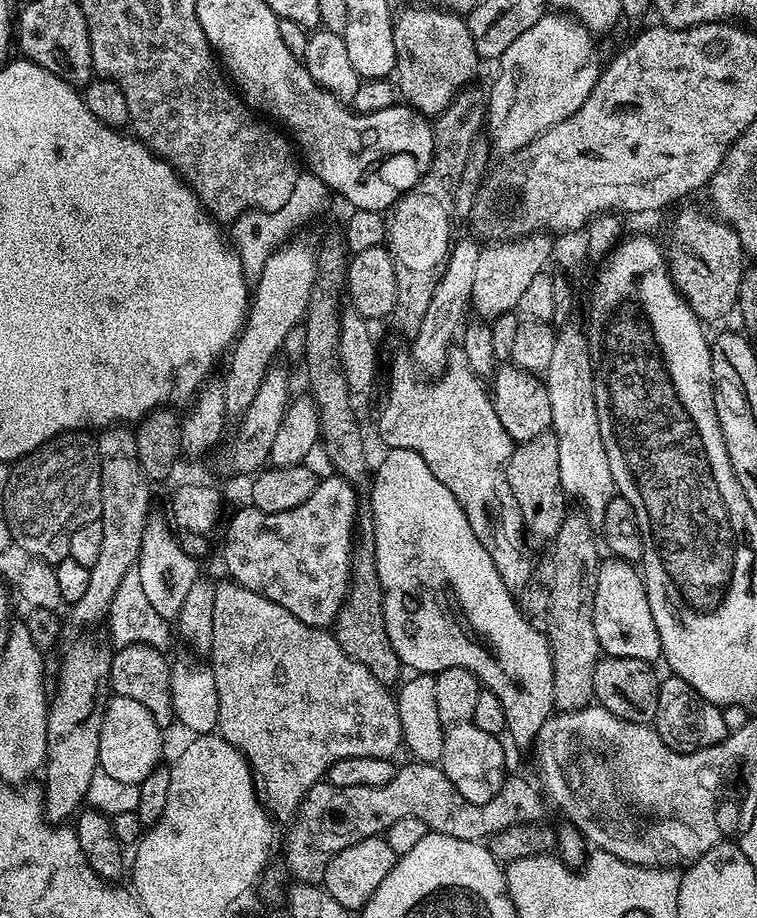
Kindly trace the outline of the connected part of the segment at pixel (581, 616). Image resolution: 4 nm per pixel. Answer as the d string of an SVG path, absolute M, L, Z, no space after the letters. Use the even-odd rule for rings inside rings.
M569 511L565 515L556 539L551 541L552 548L552 593L548 596L548 645L552 648L552 669L554 670L554 705L561 712L573 712L589 707L593 703L592 679L596 663L602 659L598 634L594 634L594 598L596 583L602 563L601 545L594 533L594 526L583 511Z

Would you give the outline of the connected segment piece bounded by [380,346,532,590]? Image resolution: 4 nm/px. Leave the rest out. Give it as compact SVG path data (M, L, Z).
M463 347L452 348L443 372L435 378L425 378L413 361L407 355L404 356L398 357L388 372L388 393L380 408L380 436L388 448L414 450L414 454L418 454L422 462L434 470L434 478L438 478L438 482L442 482L442 486L446 486L446 490L458 498L458 506L462 506L470 522L470 530L478 534L478 542L482 542L490 558L494 558L494 566L498 566L498 574L502 574L506 586L519 590L532 576L532 560L520 545L521 519L510 507L513 499L508 485L508 463L512 457L514 441L510 434L506 434L502 422L498 422L489 389L470 366Z

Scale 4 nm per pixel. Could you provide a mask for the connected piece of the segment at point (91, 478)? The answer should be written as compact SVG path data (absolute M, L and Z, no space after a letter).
M87 431L64 432L15 461L2 500L2 515L17 549L53 566L67 560L71 536L102 514L102 478L95 439Z

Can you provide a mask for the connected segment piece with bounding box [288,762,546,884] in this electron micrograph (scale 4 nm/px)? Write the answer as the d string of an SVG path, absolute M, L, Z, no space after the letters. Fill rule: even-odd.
M408 762L408 765L397 767L394 778L382 786L334 786L327 782L321 782L313 786L304 795L304 801L300 803L300 808L296 812L296 817L290 822L292 828L288 832L288 868L296 875L297 881L306 884L320 884L326 874L326 866L342 850L346 850L351 844L362 842L371 836L380 836L387 833L398 818L418 818L426 822L426 826L438 834L450 834L450 838L462 838L463 840L487 841L488 837L498 834L499 831L519 824L539 824L545 818L544 804L545 797L541 789L535 783L532 784L524 776L512 774L505 779L504 784L490 798L490 802L475 804L466 802L458 790L454 790L454 782L446 778L443 768L439 763L421 764L419 762Z

